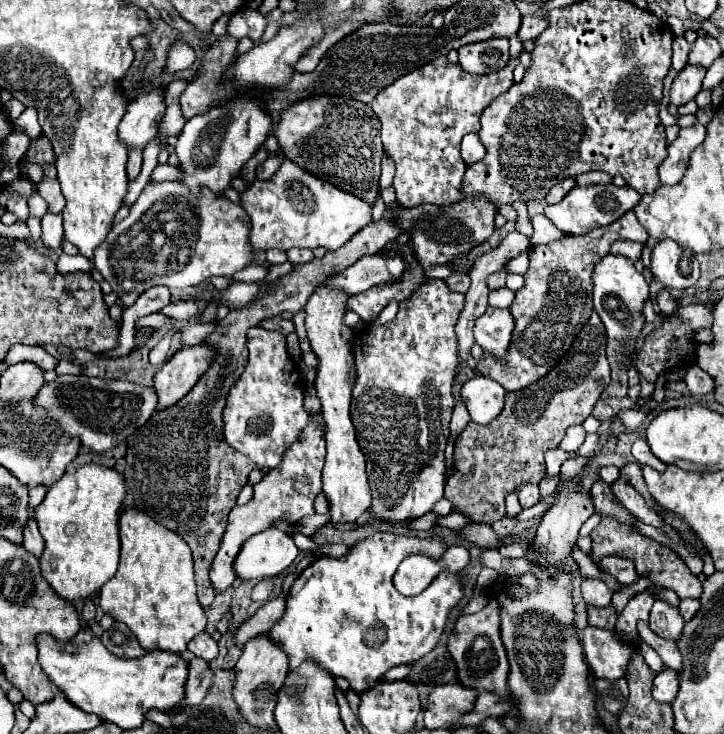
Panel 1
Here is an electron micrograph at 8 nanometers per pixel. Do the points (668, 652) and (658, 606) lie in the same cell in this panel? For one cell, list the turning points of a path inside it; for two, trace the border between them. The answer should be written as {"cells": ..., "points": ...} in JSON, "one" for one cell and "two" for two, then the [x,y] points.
{"cells":"two","points":[[648,620],[651,629],[657,635],[659,635],[659,637],[663,637],[663,639],[673,640],[676,642]]}

